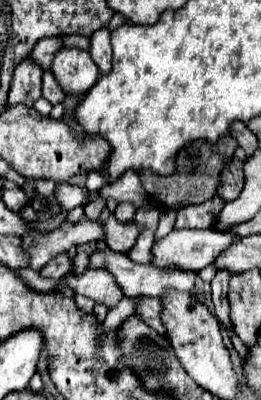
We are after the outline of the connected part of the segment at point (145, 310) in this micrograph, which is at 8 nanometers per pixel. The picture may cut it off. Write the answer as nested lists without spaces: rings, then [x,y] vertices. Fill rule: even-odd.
[[[143,297],[137,305],[137,315],[143,317],[143,321],[153,327],[157,333],[165,335],[165,327],[163,321],[159,321],[159,315],[163,311],[163,303],[159,297]]]

